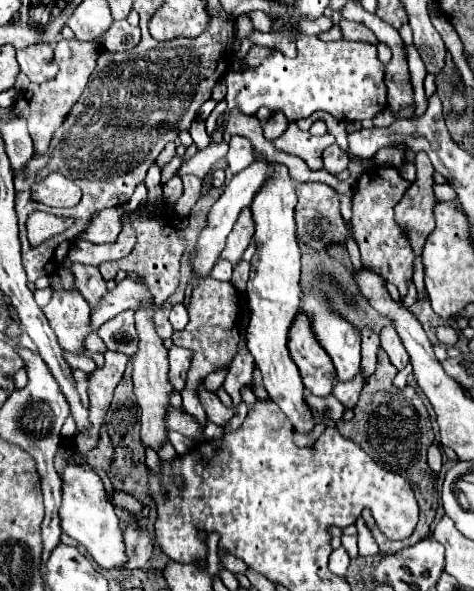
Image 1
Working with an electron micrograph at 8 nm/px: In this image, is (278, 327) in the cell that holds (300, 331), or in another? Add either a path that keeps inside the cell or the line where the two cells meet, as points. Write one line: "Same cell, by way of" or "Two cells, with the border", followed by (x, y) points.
Two cells, with the border (301, 308), (298, 309), (297, 316), (294, 317), (293, 325), (290, 325), (287, 346), (290, 357), (298, 366), (305, 390), (308, 393)

